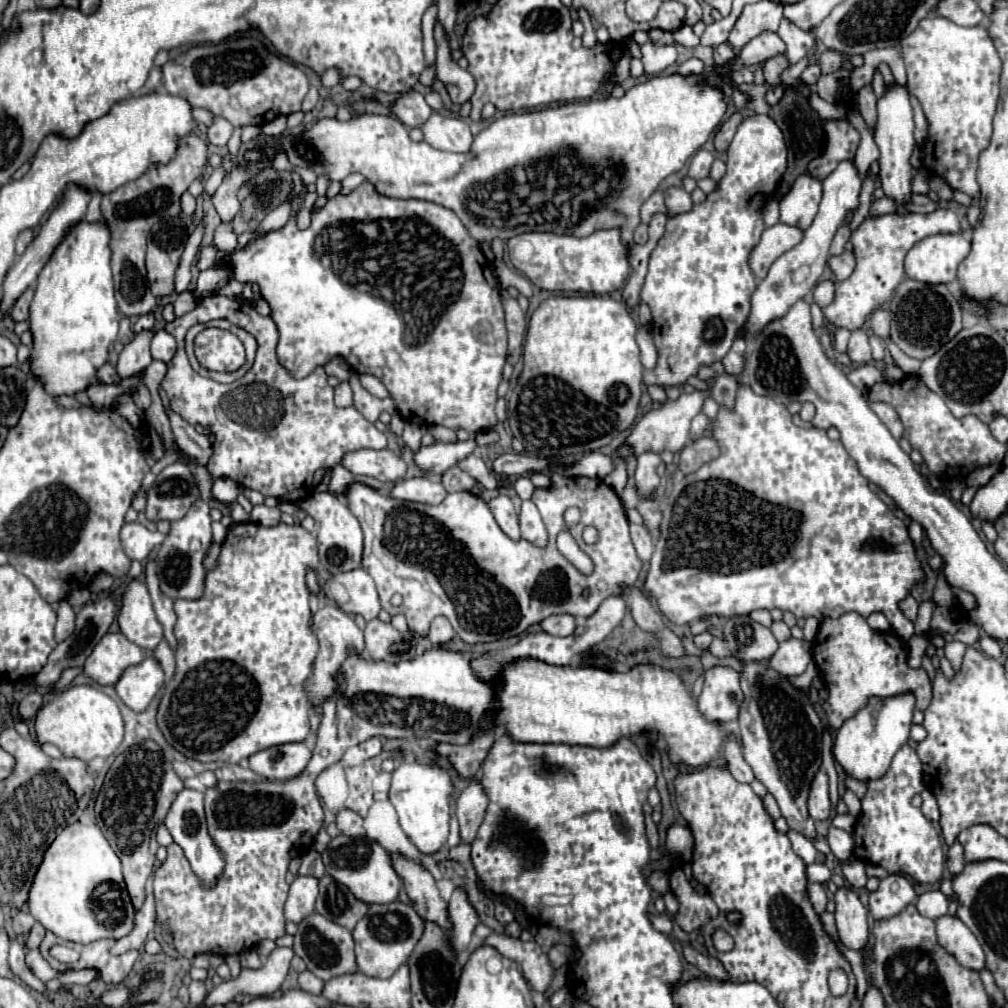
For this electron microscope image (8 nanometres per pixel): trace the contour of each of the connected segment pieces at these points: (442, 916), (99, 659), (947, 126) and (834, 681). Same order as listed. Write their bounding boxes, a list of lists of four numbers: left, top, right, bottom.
[[392,855,452,931],[84,633,144,685],[900,15,1002,201],[812,613,932,727]]

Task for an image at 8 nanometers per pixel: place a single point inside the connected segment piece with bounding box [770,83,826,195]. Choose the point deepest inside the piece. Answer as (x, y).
(800, 123)

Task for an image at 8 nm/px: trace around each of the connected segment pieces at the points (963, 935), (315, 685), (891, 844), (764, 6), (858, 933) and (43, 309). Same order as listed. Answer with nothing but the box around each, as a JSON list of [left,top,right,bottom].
[[934,915,984,971],[306,605,364,705],[854,745,945,883],[728,1,782,49],[836,887,870,957],[30,221,120,395]]

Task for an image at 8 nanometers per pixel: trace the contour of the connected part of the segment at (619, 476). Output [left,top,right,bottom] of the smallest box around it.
[604,455,628,495]

